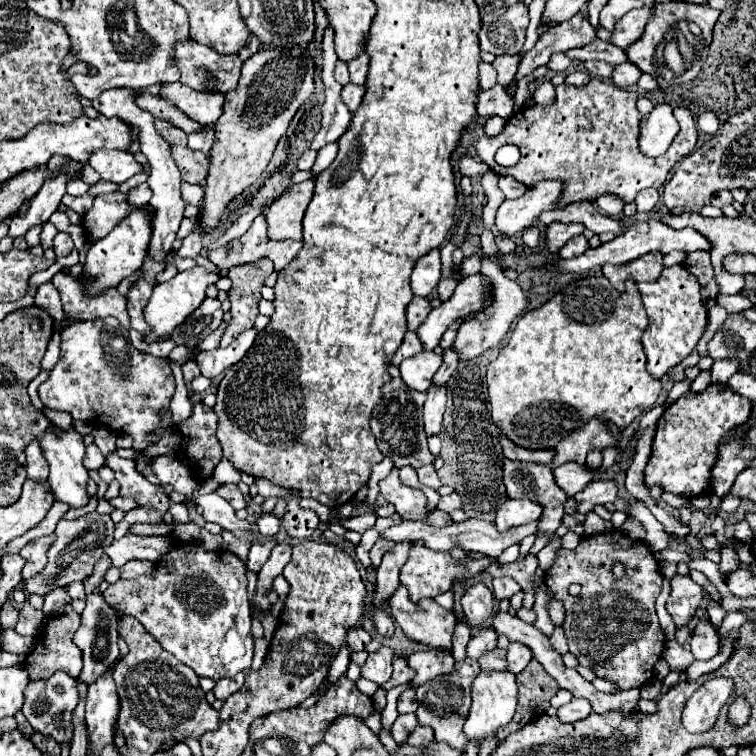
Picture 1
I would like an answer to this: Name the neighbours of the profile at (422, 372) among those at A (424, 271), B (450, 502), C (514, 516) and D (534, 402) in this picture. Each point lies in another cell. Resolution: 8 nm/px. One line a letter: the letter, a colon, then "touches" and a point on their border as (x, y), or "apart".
A: apart
B: apart
C: apart
D: apart

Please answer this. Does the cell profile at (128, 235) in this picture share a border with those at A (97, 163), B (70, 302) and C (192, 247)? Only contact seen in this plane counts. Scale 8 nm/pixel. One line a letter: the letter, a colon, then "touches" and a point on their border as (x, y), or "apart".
A: apart
B: touches (95, 292)
C: apart

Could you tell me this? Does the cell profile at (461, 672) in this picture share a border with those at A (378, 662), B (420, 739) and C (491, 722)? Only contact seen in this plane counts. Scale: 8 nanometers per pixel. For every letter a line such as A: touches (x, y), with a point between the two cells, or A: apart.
A: apart
B: touches (429, 727)
C: touches (469, 708)

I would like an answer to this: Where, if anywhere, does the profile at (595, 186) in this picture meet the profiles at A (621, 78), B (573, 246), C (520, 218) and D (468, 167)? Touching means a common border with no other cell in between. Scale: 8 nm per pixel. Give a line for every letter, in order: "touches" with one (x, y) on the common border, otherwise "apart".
A: touches (616, 85)
B: apart
C: touches (552, 179)
D: touches (481, 161)

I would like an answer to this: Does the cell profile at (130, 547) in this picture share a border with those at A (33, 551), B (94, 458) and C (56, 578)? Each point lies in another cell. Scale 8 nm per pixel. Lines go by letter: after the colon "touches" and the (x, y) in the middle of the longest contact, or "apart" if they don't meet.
A: apart
B: apart
C: touches (107, 546)

